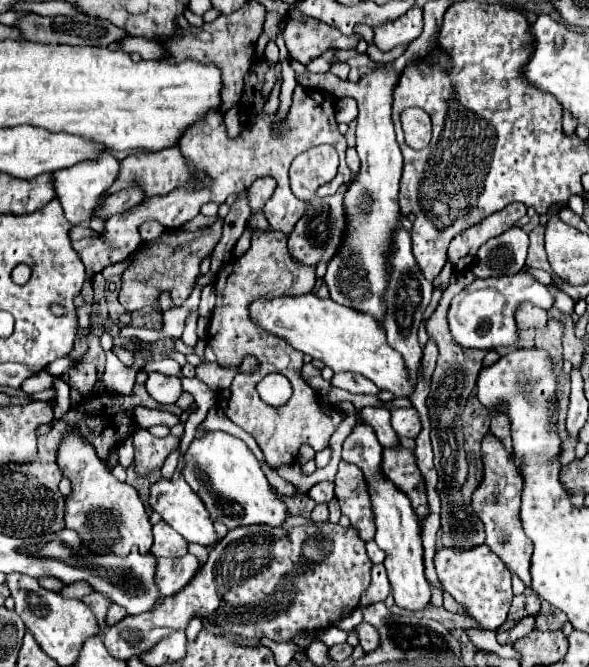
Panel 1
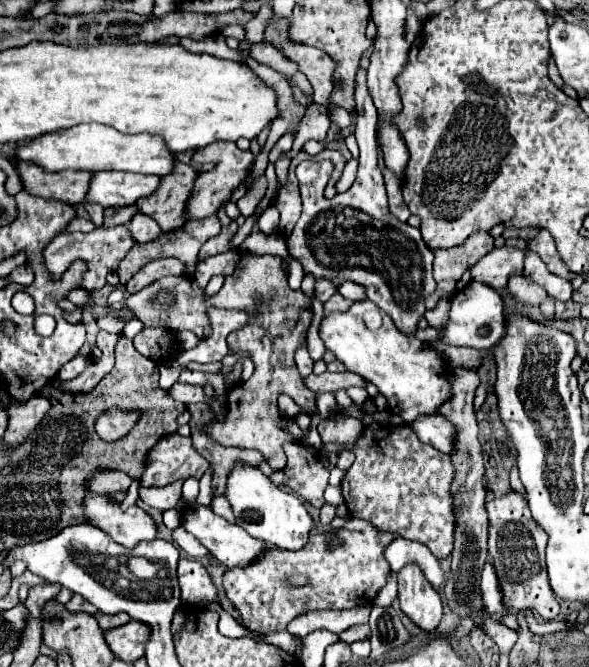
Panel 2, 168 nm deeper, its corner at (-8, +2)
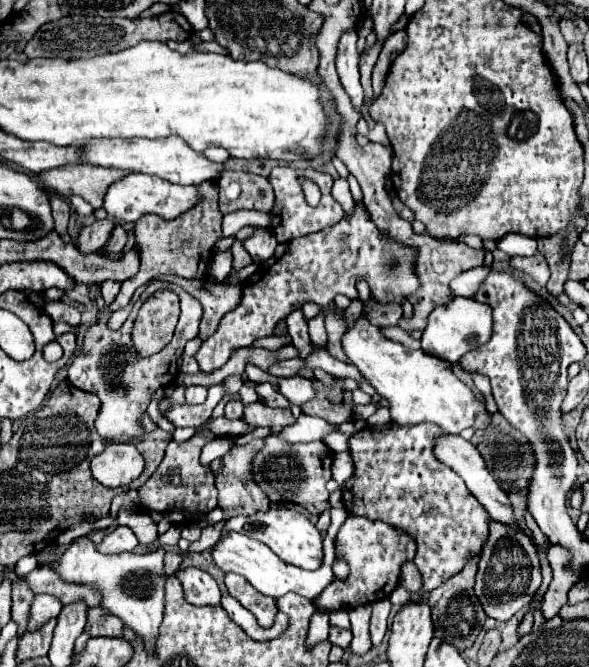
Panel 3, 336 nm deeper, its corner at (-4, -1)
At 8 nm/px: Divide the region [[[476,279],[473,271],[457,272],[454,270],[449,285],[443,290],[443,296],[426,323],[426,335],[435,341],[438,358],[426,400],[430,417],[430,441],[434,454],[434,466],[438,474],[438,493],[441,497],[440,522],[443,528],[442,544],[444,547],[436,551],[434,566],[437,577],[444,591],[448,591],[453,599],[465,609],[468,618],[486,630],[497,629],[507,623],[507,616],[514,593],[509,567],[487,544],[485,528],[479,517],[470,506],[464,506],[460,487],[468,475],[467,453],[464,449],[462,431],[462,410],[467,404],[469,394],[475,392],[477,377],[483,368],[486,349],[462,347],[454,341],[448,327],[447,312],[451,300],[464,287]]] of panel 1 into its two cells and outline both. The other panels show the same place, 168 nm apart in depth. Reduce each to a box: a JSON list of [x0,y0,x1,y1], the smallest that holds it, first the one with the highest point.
[[426,270,487,548],[434,544,514,630]]

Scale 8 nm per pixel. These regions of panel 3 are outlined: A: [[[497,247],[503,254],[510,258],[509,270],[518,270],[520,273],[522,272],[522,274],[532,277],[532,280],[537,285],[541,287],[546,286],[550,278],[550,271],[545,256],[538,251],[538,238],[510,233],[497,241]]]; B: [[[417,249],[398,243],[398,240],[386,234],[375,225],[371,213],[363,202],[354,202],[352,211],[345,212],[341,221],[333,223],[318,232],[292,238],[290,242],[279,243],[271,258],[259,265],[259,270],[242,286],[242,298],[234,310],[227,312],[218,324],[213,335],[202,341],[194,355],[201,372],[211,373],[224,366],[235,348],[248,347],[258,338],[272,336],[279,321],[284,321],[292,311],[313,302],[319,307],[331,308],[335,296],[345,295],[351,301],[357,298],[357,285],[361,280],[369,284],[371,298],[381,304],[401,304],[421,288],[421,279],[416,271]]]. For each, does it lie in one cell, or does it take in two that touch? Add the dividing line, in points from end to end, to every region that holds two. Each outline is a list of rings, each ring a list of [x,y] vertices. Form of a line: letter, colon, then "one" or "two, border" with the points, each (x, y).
A: two, border (537, 251), (531, 255), (514, 255), (509, 257)
B: one

